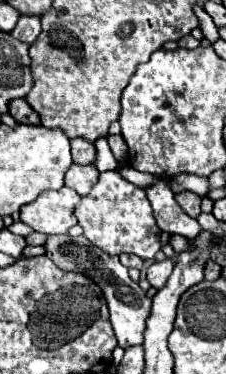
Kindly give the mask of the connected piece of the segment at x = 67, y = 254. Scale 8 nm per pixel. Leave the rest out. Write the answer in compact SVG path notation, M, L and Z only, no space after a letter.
M51 235L45 243L45 249L47 249L47 257L51 257L51 261L55 261L55 265L59 265L61 269L67 269L67 271L87 273L87 277L91 277L103 289L119 347L127 349L133 345L141 345L145 321L151 313L151 297L147 297L147 293L139 287L139 283L135 283L129 277L127 267L121 265L121 261L117 257L111 257L107 253L99 253L99 249L73 245L69 235Z

